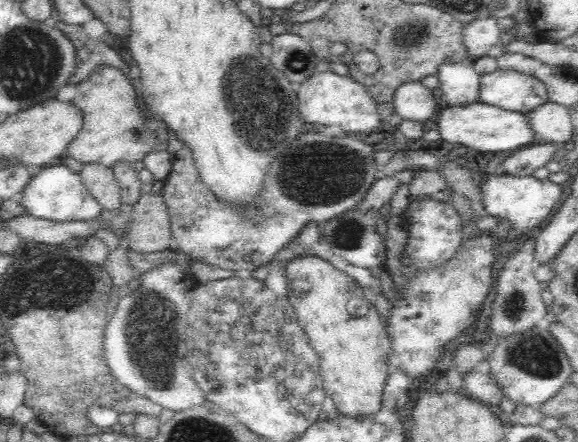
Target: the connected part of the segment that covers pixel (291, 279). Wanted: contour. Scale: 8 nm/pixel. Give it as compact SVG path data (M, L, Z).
M311 254L296 256L292 260L285 261L286 267L286 297L291 302L294 307L294 314L297 318L298 324L301 326L303 333L305 334L307 343L313 348L316 356L318 357L318 368L322 377L323 387L325 393L331 397L335 402L335 405L339 412L356 414L361 412L361 414L366 414L367 412L377 411L380 406L380 395L382 392L382 387L384 386L385 378L390 370L387 367L387 354L388 348L388 334L386 333L385 322L382 321L381 314L377 312L375 308L375 302L368 293L368 291L359 286L357 282L353 280L353 277L347 273L347 271L341 271L337 269L329 259L323 259L320 256L313 256Z

